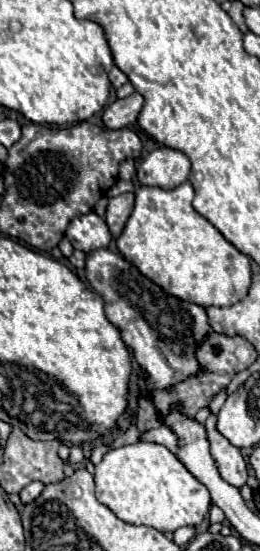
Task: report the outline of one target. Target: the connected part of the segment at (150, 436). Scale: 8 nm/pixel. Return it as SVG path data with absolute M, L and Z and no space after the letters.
M161 425L157 429L149 429L141 435L143 441L151 441L151 443L159 443L159 445L165 445L169 451L175 451L173 447L177 447L177 437L173 437L173 431L167 427L167 425Z

